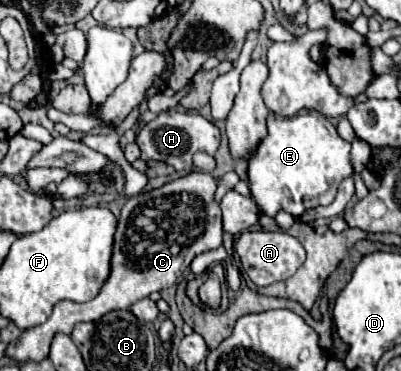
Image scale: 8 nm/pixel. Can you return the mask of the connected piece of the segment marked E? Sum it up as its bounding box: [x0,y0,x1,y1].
[248,111,350,217]

